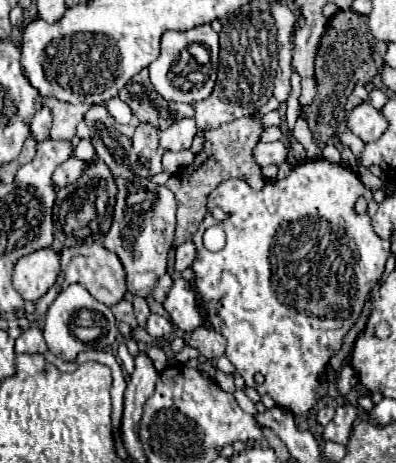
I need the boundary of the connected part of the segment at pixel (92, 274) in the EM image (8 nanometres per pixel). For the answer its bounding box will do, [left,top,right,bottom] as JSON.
[35,242,127,314]

